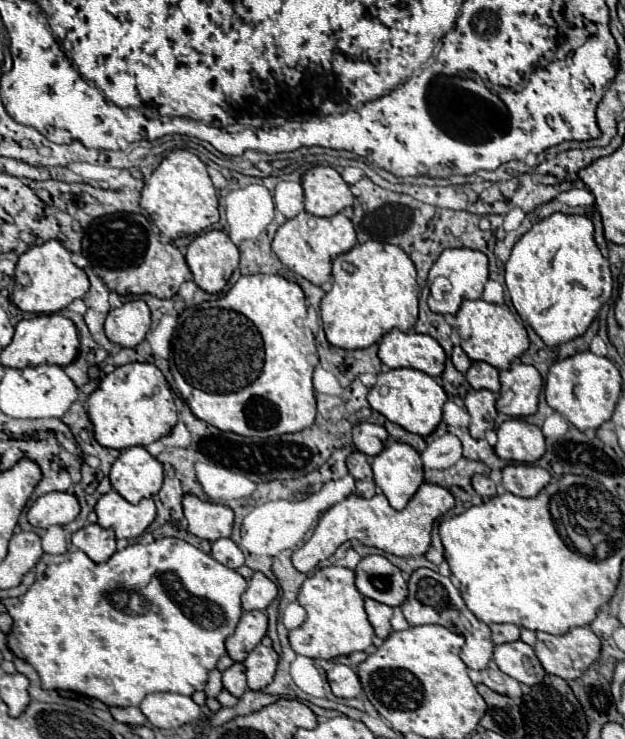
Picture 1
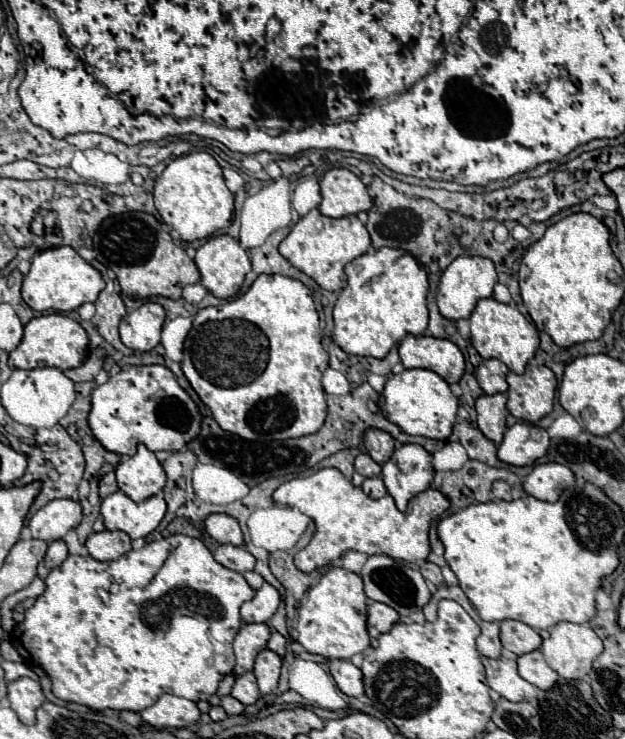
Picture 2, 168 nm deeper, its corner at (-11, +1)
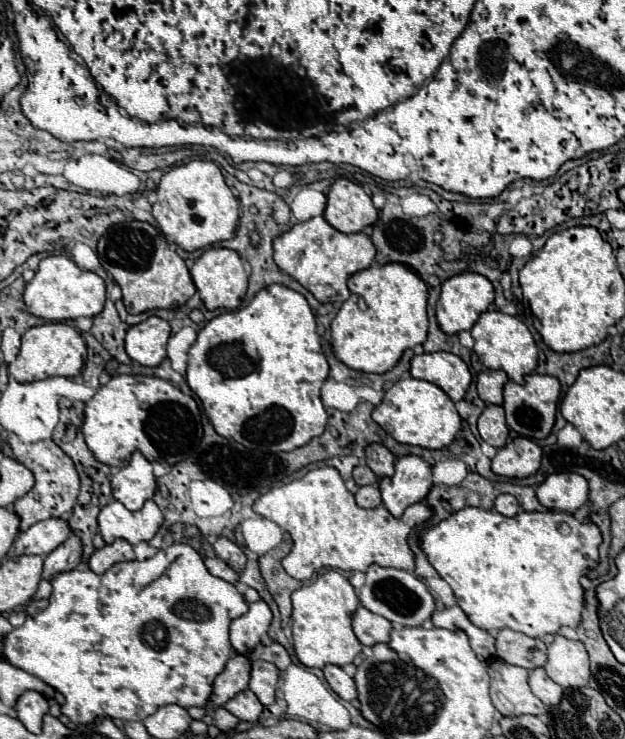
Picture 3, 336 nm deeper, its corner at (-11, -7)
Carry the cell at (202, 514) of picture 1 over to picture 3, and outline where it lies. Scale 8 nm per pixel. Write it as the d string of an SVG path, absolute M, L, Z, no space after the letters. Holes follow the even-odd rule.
M217 537L217 541L213 543L213 549L215 549L215 555L219 559L227 561L233 569L237 569L237 571L243 571L245 569L247 557L245 557L243 549L237 543L229 541L227 537Z

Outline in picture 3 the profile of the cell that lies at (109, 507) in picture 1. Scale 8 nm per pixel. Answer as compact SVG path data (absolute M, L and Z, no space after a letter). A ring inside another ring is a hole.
M149 499L141 511L129 511L119 501L111 501L99 513L99 531L105 543L125 539L131 545L151 541L163 523L163 511Z

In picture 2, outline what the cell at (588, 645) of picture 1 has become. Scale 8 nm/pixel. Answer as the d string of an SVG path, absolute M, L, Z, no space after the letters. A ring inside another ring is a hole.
M557 623L541 645L547 665L566 680L583 679L601 651L603 643L597 633L589 625L575 623Z

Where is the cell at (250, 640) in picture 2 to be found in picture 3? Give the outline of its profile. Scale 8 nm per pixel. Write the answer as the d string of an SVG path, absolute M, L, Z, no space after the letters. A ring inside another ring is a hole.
M235 653L229 663L225 665L225 669L215 677L213 683L213 695L207 703L207 709L215 709L225 705L231 697L235 697L239 691L247 689L249 685L249 677L251 677L251 657L239 657L239 653Z

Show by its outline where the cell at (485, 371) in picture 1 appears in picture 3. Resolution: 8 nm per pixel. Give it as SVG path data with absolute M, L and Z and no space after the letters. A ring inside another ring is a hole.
M485 369L477 377L477 393L485 403L503 405L503 385L509 381L507 373L501 369Z

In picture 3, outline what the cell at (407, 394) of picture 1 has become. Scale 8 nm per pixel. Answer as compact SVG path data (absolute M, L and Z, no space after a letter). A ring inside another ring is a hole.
M403 377L387 387L383 401L373 409L373 419L399 443L419 445L427 449L443 449L461 429L461 417L455 403L435 383Z

